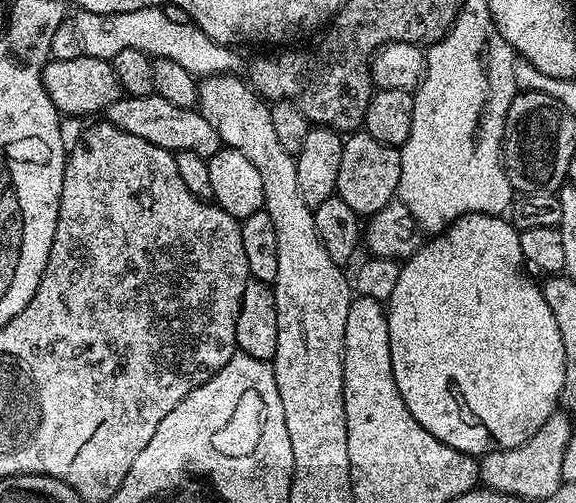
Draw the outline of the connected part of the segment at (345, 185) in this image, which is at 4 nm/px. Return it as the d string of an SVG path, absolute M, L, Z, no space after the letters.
M352 133L344 139L342 161L338 168L336 194L354 213L367 217L378 213L387 203L397 198L396 190L402 177L402 161L397 148L374 141L367 133Z

